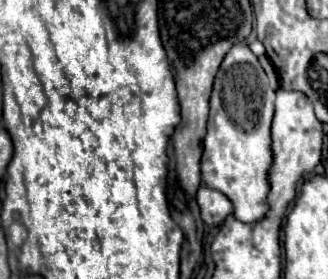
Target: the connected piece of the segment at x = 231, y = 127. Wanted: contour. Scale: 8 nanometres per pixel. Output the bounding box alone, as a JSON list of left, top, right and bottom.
[202,44,274,222]

